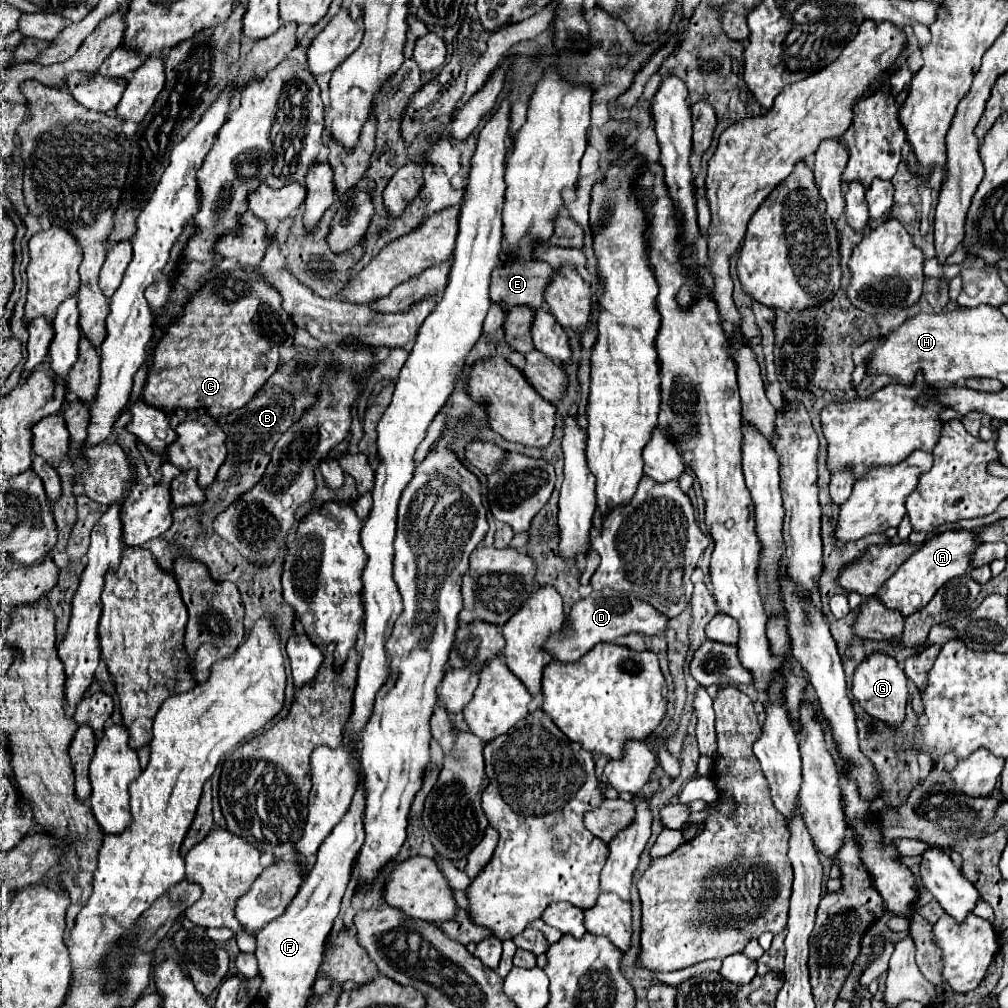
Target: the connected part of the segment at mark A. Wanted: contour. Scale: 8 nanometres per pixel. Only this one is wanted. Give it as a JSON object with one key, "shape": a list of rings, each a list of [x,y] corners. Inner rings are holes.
{"shape":[[[945,531],[941,535],[929,537],[919,551],[915,551],[895,573],[889,577],[883,587],[877,591],[877,599],[889,609],[899,611],[903,617],[915,613],[917,609],[925,607],[937,589],[953,577],[961,577],[971,567],[969,555],[977,547],[977,535],[973,531]]]}

